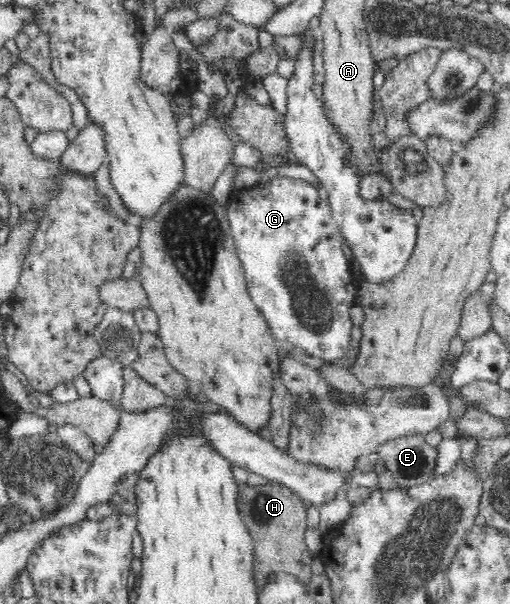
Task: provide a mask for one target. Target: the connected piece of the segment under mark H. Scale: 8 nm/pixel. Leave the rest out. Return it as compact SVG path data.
M276 483L254 487L241 484L238 497L241 517L254 541L253 572L256 585L262 587L268 576L277 571L294 574L300 583L307 583L311 576L311 562L315 562L315 557L308 552L307 542L304 542L303 532L308 527L307 503Z

